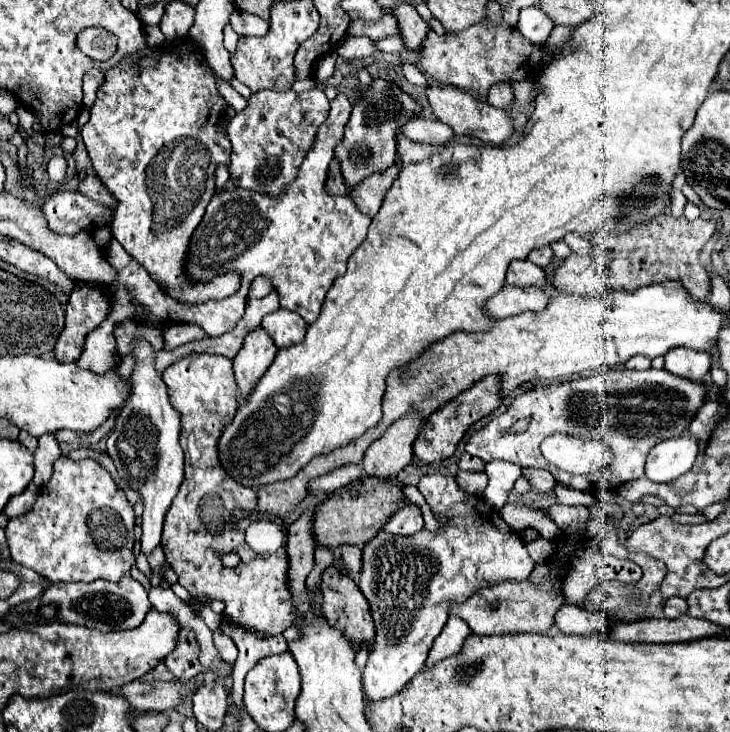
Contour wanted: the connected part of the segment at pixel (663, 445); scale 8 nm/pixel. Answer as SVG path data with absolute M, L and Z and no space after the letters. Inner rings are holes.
M687 430L679 438L667 438L649 452L645 476L653 482L671 482L691 470L697 450L697 442Z

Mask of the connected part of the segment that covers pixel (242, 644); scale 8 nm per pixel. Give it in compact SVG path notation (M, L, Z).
M221 624L221 630L235 640L237 650L239 650L239 656L233 664L233 692L231 692L231 698L233 698L233 708L243 710L243 682L245 682L247 672L261 658L265 658L269 654L285 652L287 642L281 634L271 636L271 638L255 638L253 634L245 632L241 628L235 628L235 626L227 626L227 624Z

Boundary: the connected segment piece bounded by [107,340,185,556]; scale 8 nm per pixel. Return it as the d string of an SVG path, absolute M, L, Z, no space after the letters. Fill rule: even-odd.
M133 340L135 348L131 356L137 358L135 372L131 376L133 390L121 408L113 432L107 438L107 454L117 466L119 476L127 482L131 490L137 490L143 498L143 536L141 552L151 554L161 542L161 530L165 522L165 512L169 510L173 498L183 480L183 450L179 446L179 412L171 406L167 396L167 386L153 364L153 348L145 340Z

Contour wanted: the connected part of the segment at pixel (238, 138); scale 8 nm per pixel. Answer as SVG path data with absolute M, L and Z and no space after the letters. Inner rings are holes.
M263 90L253 94L249 98L249 106L243 112L239 112L227 126L227 136L233 144L231 166L229 166L233 184L239 188L247 188L271 196L281 194L287 188L287 184L295 180L297 168L305 160L305 154L315 140L315 132L321 126L321 122L327 120L327 114L329 114L329 100L327 96L323 96L323 90L307 90L307 92Z

